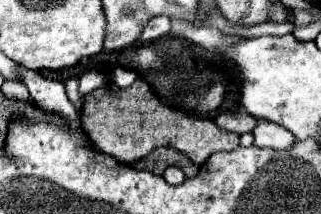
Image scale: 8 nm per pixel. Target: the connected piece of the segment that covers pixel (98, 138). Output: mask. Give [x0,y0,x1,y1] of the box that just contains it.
[81,78,239,165]

